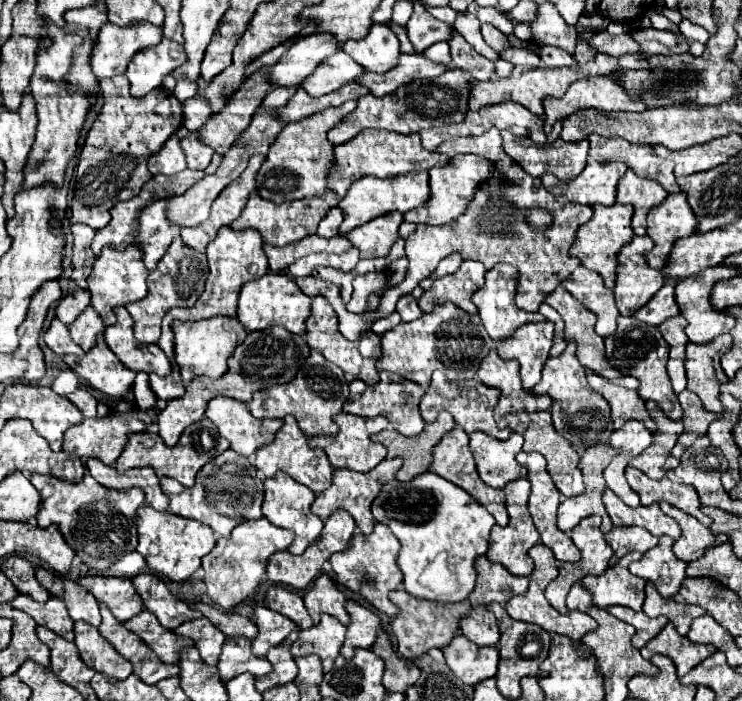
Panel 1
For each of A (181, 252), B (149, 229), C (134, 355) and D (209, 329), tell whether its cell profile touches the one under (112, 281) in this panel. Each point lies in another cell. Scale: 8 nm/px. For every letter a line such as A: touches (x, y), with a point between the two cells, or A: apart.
A: touches (144, 295)
B: touches (141, 257)
C: touches (114, 314)
D: apart

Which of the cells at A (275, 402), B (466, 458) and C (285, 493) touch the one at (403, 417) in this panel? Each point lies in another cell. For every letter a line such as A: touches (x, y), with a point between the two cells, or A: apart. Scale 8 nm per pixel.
A: touches (347, 396)
B: apart
C: apart

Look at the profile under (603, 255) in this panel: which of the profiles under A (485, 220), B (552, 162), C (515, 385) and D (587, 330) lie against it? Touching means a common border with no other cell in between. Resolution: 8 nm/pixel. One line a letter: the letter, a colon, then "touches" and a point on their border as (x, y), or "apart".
A: touches (575, 238)
B: apart
C: apart
D: apart

